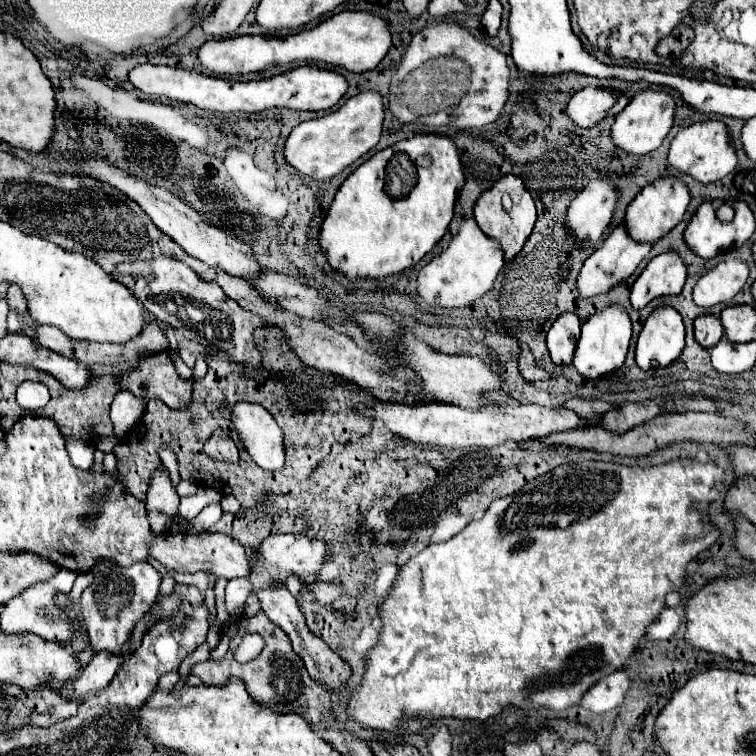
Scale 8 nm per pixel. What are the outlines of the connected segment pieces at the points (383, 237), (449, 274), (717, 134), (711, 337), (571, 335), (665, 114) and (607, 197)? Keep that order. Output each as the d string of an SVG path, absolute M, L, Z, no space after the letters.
M416 134L386 150L376 152L360 164L338 188L318 234L318 246L328 264L348 280L386 278L418 264L444 236L452 216L458 192L464 186L464 172L456 144L446 136Z
M466 220L460 226L458 236L452 238L450 246L428 262L418 274L416 294L432 306L440 308L466 308L482 298L494 284L498 272L502 270L502 250L494 240L490 240L476 224L476 220Z
M706 120L706 122L692 124L688 128L682 128L672 140L672 146L668 152L668 164L702 184L712 184L712 182L722 180L736 166L736 154L728 142L728 130L724 122Z
M698 316L694 320L694 336L702 348L712 348L722 338L722 324L716 316Z
M576 314L560 316L552 328L548 330L548 352L554 364L566 366L572 364L572 354L576 350L576 342L580 338L580 320Z
M644 90L644 92L636 94L632 98L632 102L616 116L616 120L610 128L610 136L612 136L614 146L618 146L626 154L644 156L662 144L668 130L672 128L672 122L674 122L674 100L664 92Z
M592 180L566 210L566 230L586 246L600 242L612 220L618 194L612 180Z

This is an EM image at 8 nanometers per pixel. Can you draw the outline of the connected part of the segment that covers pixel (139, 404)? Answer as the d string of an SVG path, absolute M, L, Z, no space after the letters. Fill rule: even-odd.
M120 390L112 402L110 418L114 422L114 432L122 438L128 430L132 430L146 412L146 400L136 398L128 390Z

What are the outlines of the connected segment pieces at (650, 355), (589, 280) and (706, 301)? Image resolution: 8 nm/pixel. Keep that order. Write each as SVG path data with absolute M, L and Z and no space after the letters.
M658 308L644 324L640 336L638 336L638 344L636 344L636 364L642 370L650 370L650 368L666 368L668 364L672 364L674 360L680 358L684 350L684 324L682 324L682 316L678 316L678 312L674 312L672 308Z
M618 226L610 232L610 236L602 242L602 246L584 262L580 274L578 274L578 280L576 280L576 286L578 286L578 294L580 298L588 300L588 298L594 298L598 294L604 294L608 292L610 288L614 288L616 284L620 284L622 280L626 280L636 268L638 264L646 258L646 254L650 252L650 244L638 244L634 242L628 232L624 230L624 226Z
M724 260L708 270L694 286L694 304L710 308L734 298L748 278L748 266L742 260Z

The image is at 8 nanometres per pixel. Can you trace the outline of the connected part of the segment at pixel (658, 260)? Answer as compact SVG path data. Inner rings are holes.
M674 252L660 254L648 262L648 266L642 270L642 274L636 278L632 292L630 292L630 304L634 310L642 310L648 302L652 302L658 296L674 296L682 290L682 284L686 282L686 266Z

